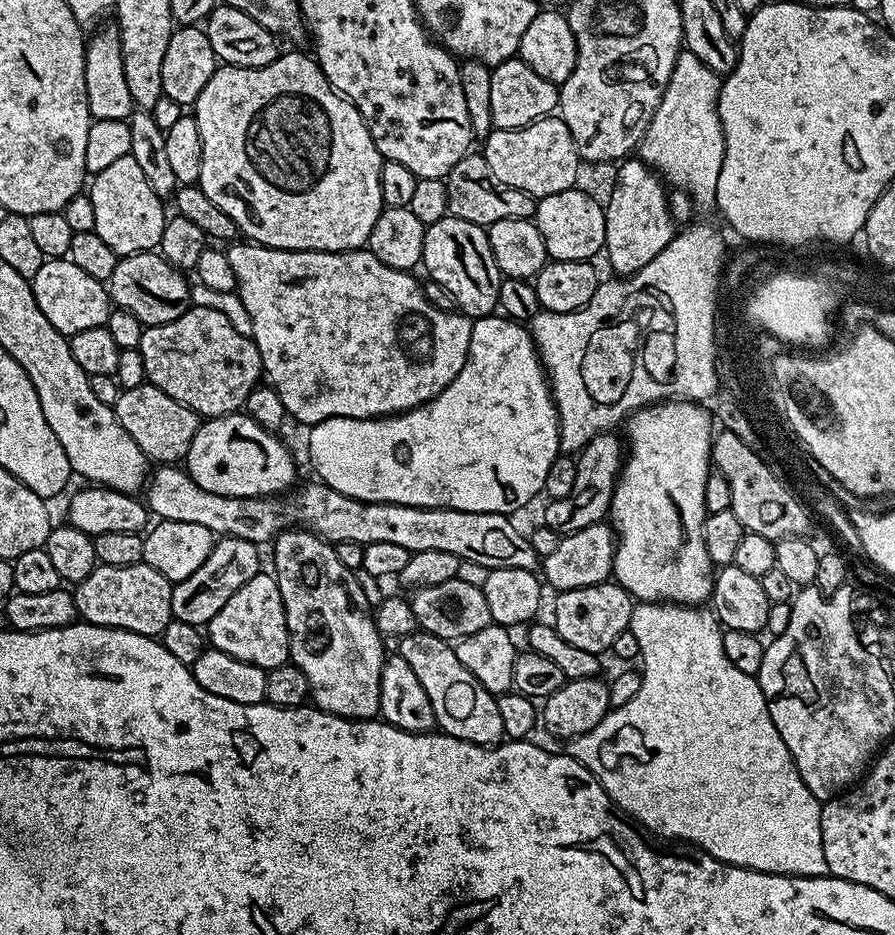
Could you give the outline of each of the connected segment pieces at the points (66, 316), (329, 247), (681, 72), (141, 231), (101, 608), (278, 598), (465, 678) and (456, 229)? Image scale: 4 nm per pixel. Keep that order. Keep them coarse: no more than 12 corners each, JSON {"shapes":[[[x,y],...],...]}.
{"shapes":[[[67,258],[30,281],[63,336],[108,323],[107,287]],[[300,52],[217,67],[198,187],[239,235],[363,249],[362,114]],[[681,51],[639,159],[712,208],[721,77]],[[131,154],[90,180],[98,238],[151,252],[165,201]],[[143,562],[75,585],[85,624],[163,637],[172,585]],[[275,575],[250,578],[206,625],[211,647],[286,663]],[[399,637],[439,731],[471,744],[505,739],[496,697],[449,641]],[[481,225],[424,230],[422,268],[463,315],[497,311],[502,277]]]}

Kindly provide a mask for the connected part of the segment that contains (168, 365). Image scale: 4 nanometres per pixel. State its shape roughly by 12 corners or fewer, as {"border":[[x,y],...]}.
{"border":[[192,306],[145,327],[147,383],[201,418],[264,376],[251,336]]}

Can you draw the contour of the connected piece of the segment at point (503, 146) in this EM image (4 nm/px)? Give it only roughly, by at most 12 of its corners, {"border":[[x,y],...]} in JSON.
{"border":[[559,115],[493,128],[486,166],[530,197],[577,187],[582,161]]}

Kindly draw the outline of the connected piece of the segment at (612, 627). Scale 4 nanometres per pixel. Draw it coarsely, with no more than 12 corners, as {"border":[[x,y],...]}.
{"border":[[618,583],[566,590],[554,627],[597,654],[628,631],[634,598]]}

